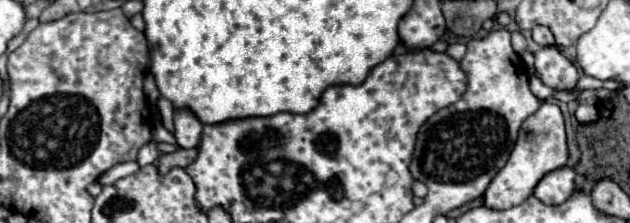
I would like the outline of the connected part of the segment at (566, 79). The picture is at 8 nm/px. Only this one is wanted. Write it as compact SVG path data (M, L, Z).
M556 45L542 47L534 53L536 75L550 89L574 89L580 71L558 51Z

